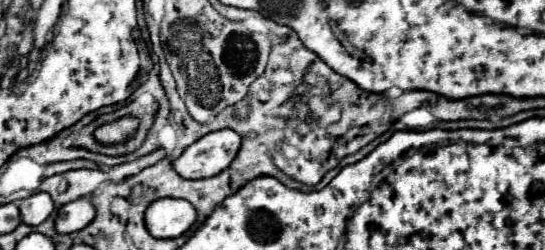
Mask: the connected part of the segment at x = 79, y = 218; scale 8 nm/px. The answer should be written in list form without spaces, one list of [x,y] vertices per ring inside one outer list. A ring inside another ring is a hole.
[[[81,197],[77,201],[71,201],[63,205],[57,213],[55,219],[55,229],[57,233],[77,233],[85,229],[95,217],[95,207],[91,205],[89,197]]]

